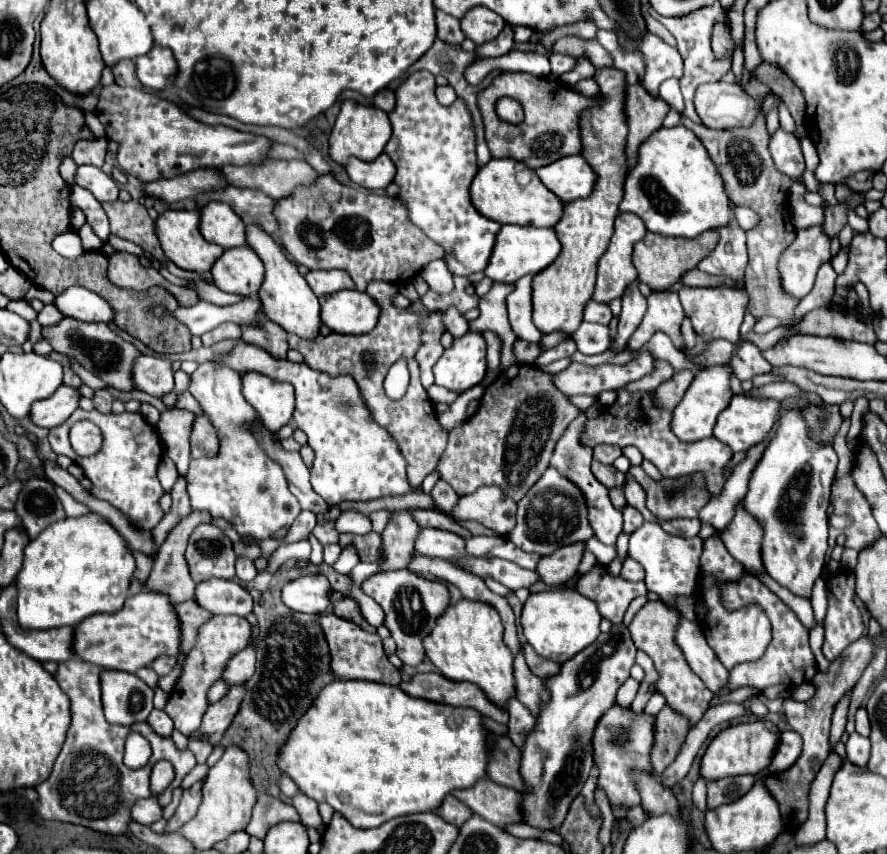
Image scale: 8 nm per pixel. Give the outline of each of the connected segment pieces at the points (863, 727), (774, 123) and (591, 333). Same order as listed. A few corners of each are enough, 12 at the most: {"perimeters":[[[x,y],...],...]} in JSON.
{"perimeters":[[[865,707],[857,709],[857,733],[869,737],[869,719]],[[775,96],[774,105],[766,118],[769,137],[779,128],[779,101]],[[583,321],[571,335],[585,355],[603,353],[611,327]]]}

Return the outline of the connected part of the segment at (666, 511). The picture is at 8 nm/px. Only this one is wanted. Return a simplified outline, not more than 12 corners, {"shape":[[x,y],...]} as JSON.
{"shape":[[641,467],[629,473],[647,493],[659,519],[695,519],[709,501],[703,473],[651,479]]}

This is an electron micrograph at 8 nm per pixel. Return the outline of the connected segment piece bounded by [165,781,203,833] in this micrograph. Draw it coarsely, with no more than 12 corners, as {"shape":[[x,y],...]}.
{"shape":[[203,781],[183,791],[167,833],[179,831],[201,803]]}

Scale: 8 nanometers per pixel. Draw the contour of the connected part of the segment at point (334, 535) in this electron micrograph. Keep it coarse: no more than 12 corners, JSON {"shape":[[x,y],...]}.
{"shape":[[333,523],[315,525],[313,535],[321,545],[337,543]]}

